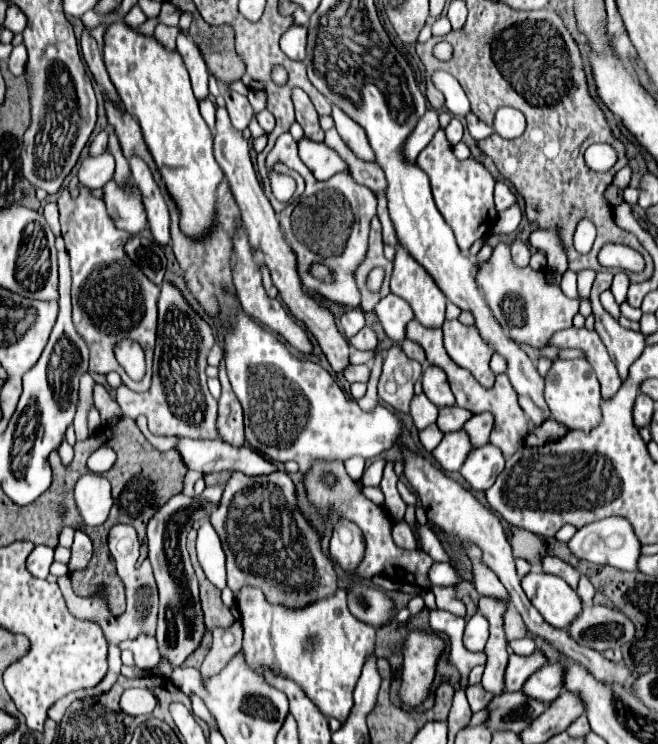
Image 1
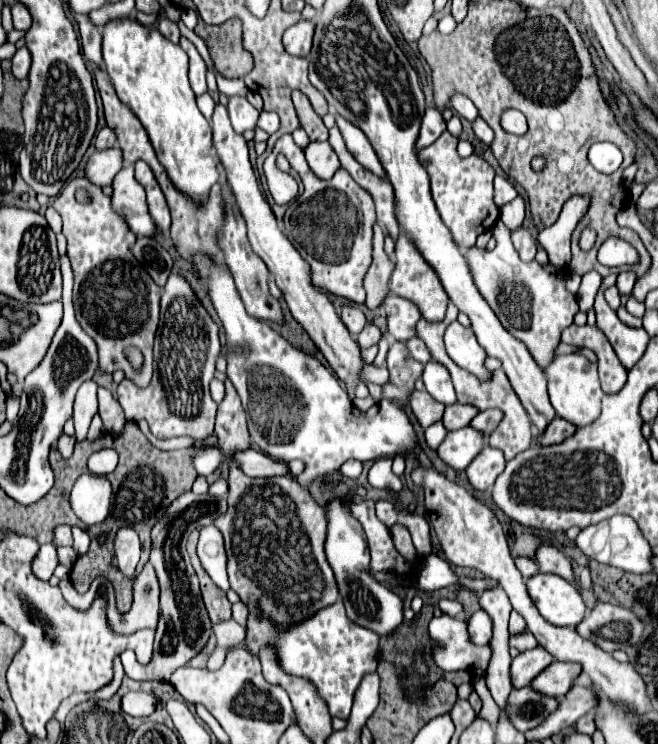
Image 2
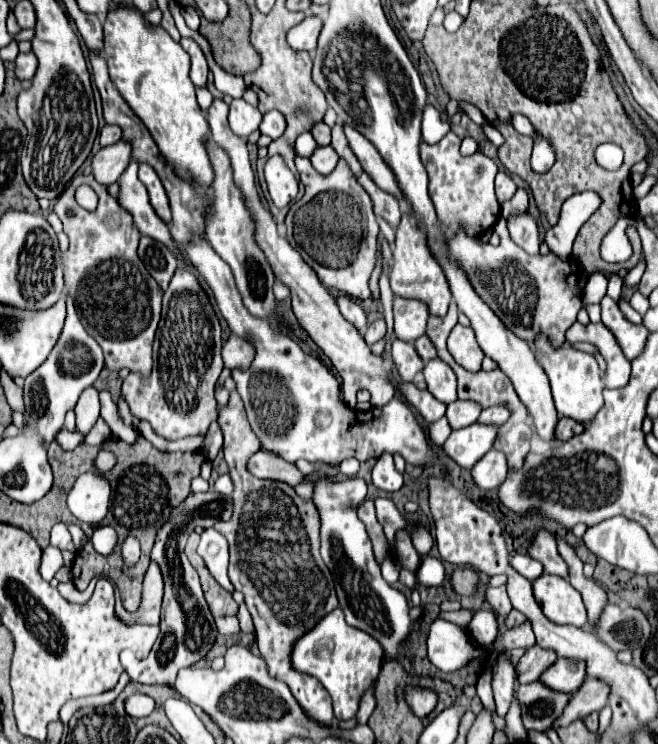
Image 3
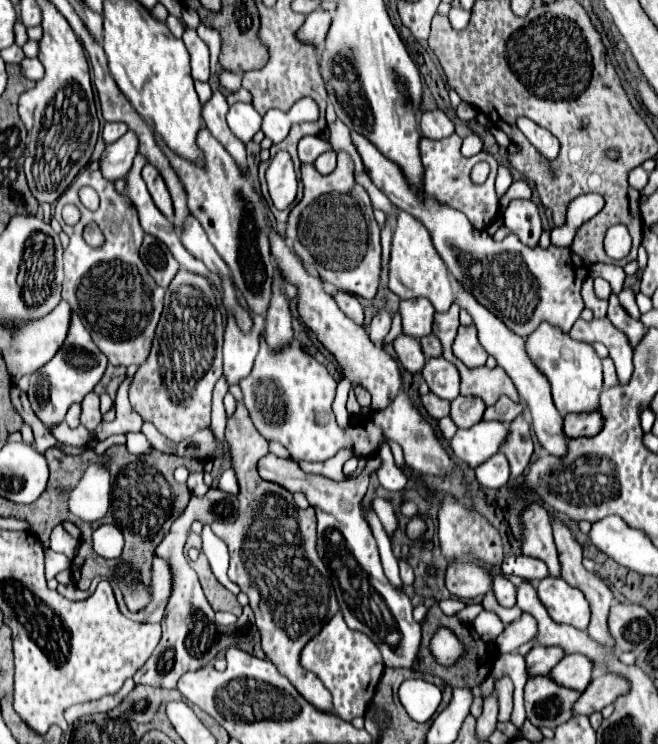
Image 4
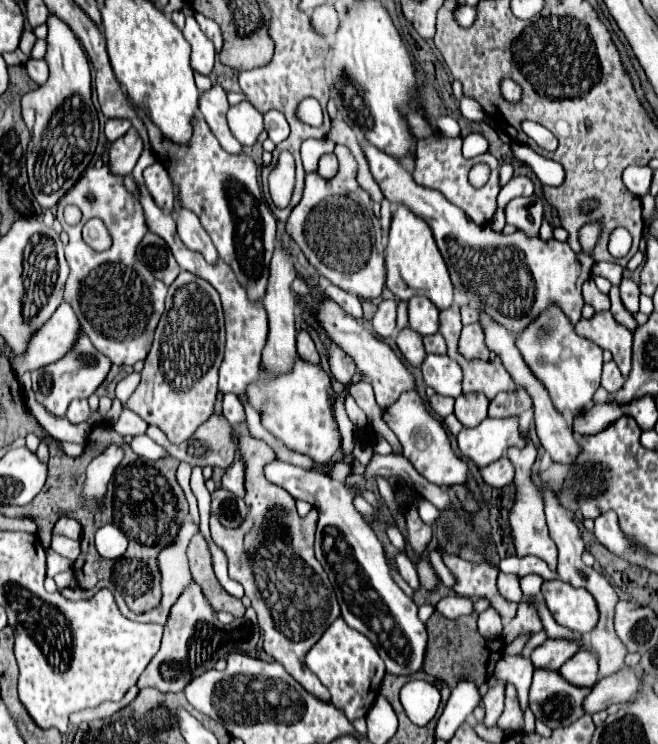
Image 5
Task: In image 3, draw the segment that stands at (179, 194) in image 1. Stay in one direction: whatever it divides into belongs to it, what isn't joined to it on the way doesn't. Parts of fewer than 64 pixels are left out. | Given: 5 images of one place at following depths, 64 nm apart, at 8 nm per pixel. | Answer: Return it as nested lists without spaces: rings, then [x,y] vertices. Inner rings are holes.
[[[112,2],[104,22],[102,54],[114,86],[146,124],[162,156],[174,166],[176,174],[186,182],[194,180],[200,186],[208,186],[214,176],[204,148],[208,122],[196,102],[194,84],[188,76],[190,56],[170,34],[156,34],[156,30],[158,26],[146,22],[144,14],[134,6],[118,6]]]

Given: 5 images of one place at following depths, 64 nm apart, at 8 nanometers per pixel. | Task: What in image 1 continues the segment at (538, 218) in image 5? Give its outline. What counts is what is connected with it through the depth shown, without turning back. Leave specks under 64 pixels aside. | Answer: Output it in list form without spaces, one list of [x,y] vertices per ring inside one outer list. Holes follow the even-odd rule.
[[[516,238],[516,240],[512,242],[512,258],[516,260],[516,264],[520,264],[520,266],[528,266],[530,256],[532,256],[532,248],[530,248],[528,240],[520,240],[520,238]]]

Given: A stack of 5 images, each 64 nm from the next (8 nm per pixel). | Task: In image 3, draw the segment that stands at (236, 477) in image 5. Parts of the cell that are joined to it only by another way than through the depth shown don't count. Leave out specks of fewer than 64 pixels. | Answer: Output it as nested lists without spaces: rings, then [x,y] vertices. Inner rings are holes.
[[[230,474],[220,476],[220,478],[216,480],[216,484],[214,484],[214,490],[220,492],[220,494],[224,494],[224,496],[230,496],[232,490],[234,490],[234,484],[232,484],[232,480],[230,480]]]

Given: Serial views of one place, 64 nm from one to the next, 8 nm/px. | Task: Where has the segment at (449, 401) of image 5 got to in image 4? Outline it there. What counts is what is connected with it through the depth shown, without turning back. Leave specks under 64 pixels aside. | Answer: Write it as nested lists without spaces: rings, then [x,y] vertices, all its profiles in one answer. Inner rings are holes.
[[[426,394],[426,396],[422,396],[422,404],[424,404],[424,408],[428,410],[428,414],[430,414],[432,418],[436,418],[436,420],[440,420],[440,418],[444,418],[444,416],[450,414],[450,402],[438,398],[436,394]]]

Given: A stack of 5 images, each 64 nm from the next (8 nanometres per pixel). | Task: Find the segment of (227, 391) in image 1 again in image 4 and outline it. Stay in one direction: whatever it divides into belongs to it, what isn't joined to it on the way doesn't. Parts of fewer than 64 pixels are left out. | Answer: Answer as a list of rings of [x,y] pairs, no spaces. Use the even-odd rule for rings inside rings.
[[[238,404],[236,414],[228,418],[226,444],[240,484],[240,514],[234,524],[212,522],[212,532],[222,538],[230,550],[228,576],[250,598],[266,658],[280,668],[280,674],[292,680],[296,690],[310,704],[330,712],[330,692],[300,664],[302,648],[338,612],[338,600],[328,570],[316,554],[316,514],[312,508],[296,508],[286,488],[260,478],[258,460],[268,454],[268,442],[254,428],[244,404]]]

